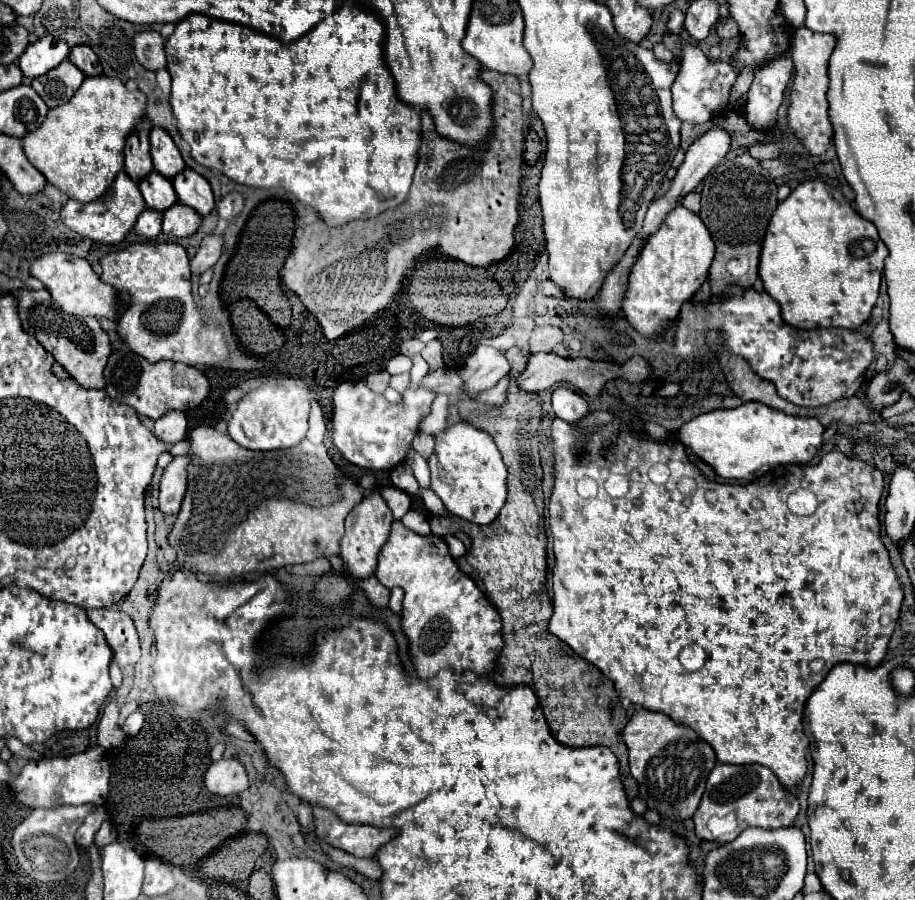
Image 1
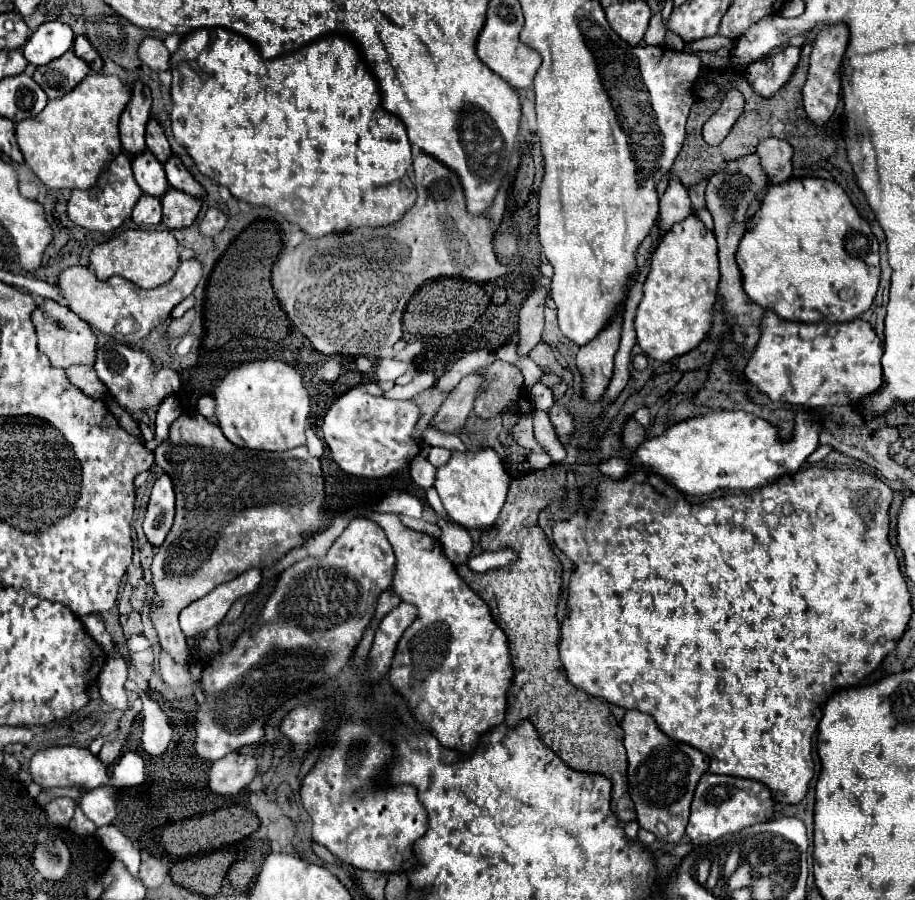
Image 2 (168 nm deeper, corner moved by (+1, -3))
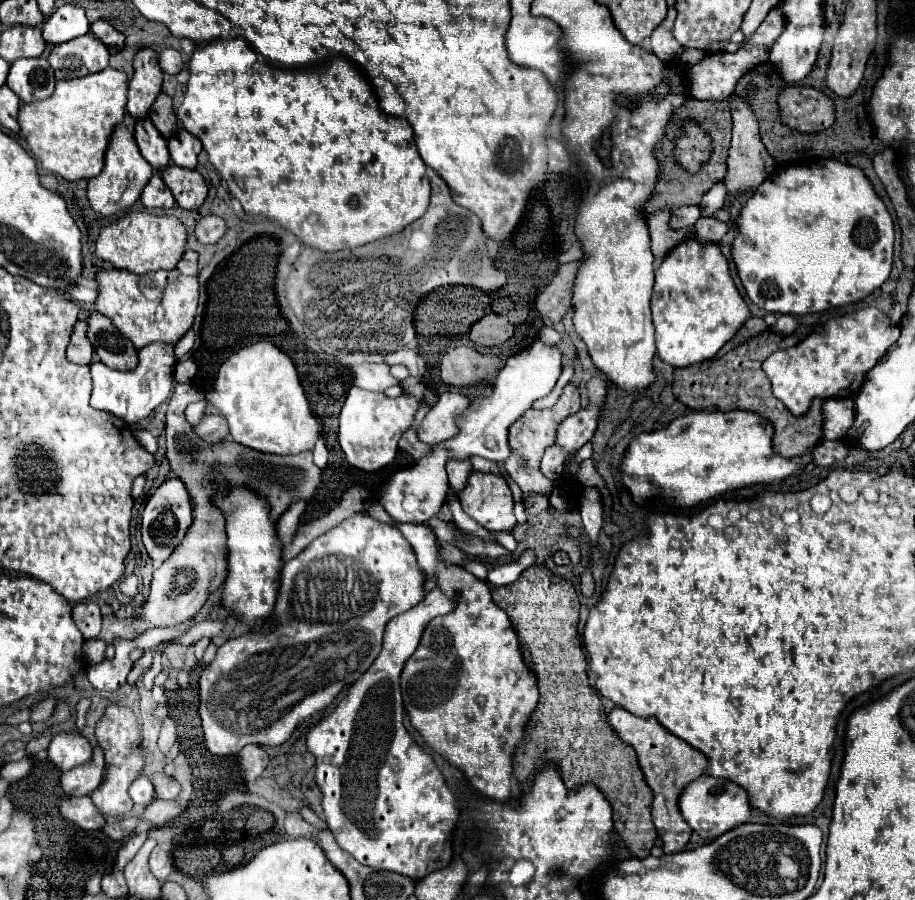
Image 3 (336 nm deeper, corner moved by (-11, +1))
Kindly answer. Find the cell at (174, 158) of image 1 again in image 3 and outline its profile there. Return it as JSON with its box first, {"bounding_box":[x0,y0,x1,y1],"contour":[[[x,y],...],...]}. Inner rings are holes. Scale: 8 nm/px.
{"bounding_box":[149,92,177,138],"contour":[[[161,92],[159,98],[155,100],[155,104],[151,106],[149,118],[151,118],[151,122],[155,124],[155,128],[165,138],[169,138],[171,134],[175,134],[175,130],[177,130],[177,118],[175,118],[175,112],[171,108],[171,98],[165,92]]]}

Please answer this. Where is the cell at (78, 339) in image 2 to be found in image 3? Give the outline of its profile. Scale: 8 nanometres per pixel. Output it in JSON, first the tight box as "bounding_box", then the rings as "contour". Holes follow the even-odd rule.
{"bounding_box":[67,320,93,364],"contour":[[[77,320],[67,346],[67,360],[75,364],[89,364],[93,356],[93,344],[87,338],[87,320]]]}

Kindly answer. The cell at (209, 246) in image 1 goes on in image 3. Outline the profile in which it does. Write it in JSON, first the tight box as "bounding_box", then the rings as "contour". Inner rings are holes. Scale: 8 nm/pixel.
{"bounding_box":[95,270,199,350],"contour":[[[99,270],[95,274],[99,296],[95,300],[95,310],[107,316],[119,332],[123,332],[137,350],[151,342],[171,342],[175,344],[193,324],[197,298],[199,298],[199,280],[197,276],[185,276],[179,270],[171,272],[151,272],[151,274],[133,274],[129,270]]]}

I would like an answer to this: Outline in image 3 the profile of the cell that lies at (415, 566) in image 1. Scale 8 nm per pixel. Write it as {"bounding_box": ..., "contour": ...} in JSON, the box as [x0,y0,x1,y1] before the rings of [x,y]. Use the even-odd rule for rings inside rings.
{"bounding_box":[367,502,539,802],"contour":[[[373,502],[367,514],[399,528],[413,546],[425,578],[435,580],[455,600],[455,608],[447,616],[427,624],[417,652],[405,662],[401,690],[411,724],[435,752],[465,774],[477,792],[505,802],[511,798],[511,758],[539,700],[537,678],[523,662],[511,620],[493,602],[485,582],[465,568],[441,560],[437,536],[429,524],[395,524],[379,502]]]}

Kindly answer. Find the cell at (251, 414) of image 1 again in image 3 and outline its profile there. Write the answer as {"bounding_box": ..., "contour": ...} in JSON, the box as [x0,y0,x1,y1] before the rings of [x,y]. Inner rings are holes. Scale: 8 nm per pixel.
{"bounding_box":[207,342,319,454],"contour":[[[257,342],[253,346],[241,348],[229,360],[225,360],[219,368],[213,390],[207,392],[207,398],[227,418],[231,438],[247,448],[271,454],[299,454],[305,450],[313,450],[319,438],[319,420],[311,410],[311,404],[291,358],[269,342]]]}

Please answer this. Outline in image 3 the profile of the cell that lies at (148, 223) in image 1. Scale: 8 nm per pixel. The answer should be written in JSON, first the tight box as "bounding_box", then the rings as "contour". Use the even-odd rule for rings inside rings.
{"bounding_box":[141,174,175,210],"contour":[[[153,174],[149,184],[145,186],[145,190],[141,194],[141,202],[143,202],[145,208],[163,208],[163,210],[169,210],[169,208],[175,206],[173,194],[163,184],[163,178],[159,174]]]}

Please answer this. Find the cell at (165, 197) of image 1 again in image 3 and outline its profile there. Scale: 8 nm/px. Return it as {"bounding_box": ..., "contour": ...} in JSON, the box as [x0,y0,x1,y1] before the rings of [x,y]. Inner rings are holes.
{"bounding_box":[135,120,171,172],"contour":[[[137,120],[135,124],[135,140],[143,158],[159,172],[171,164],[171,156],[167,150],[167,140],[157,132],[151,120]]]}

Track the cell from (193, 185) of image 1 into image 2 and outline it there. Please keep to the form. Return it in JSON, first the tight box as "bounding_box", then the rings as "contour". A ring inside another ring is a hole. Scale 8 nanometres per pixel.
{"bounding_box":[163,156,205,198],"contour":[[[171,156],[171,158],[163,164],[163,168],[165,168],[167,180],[169,180],[169,184],[171,184],[173,188],[179,188],[179,190],[183,190],[183,192],[187,192],[187,194],[195,194],[195,196],[199,196],[199,198],[205,196],[203,188],[193,180],[193,176],[185,170],[185,166],[181,164],[181,160],[179,160],[177,156]]]}

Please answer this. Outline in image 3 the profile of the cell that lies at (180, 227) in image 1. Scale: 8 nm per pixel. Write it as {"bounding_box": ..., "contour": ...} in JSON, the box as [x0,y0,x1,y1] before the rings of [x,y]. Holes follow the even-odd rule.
{"bounding_box":[159,164,209,210],"contour":[[[169,164],[169,168],[165,168],[159,174],[173,192],[177,206],[181,206],[183,210],[197,210],[205,202],[209,190],[207,190],[207,182],[199,172]]]}

